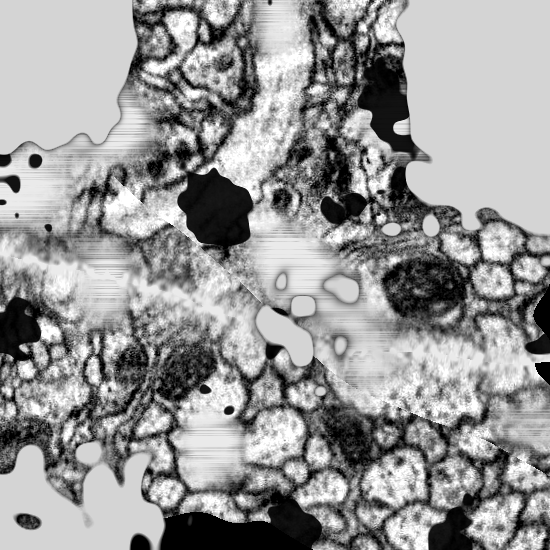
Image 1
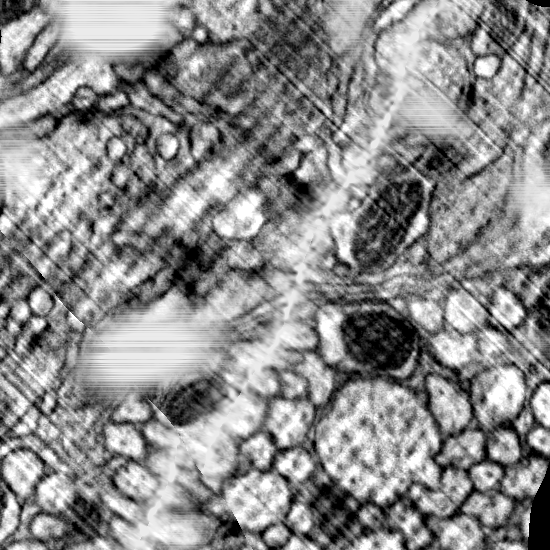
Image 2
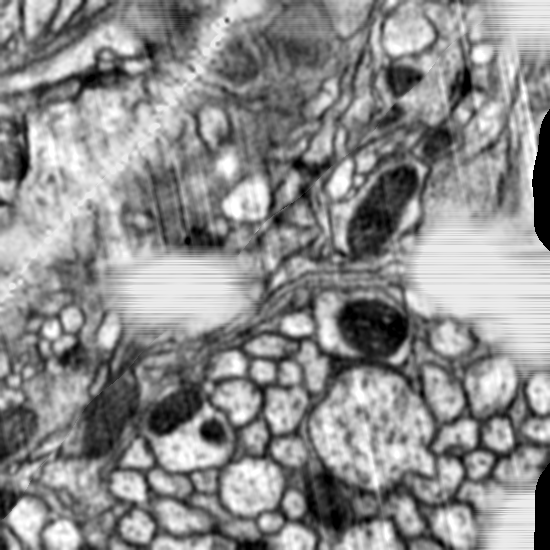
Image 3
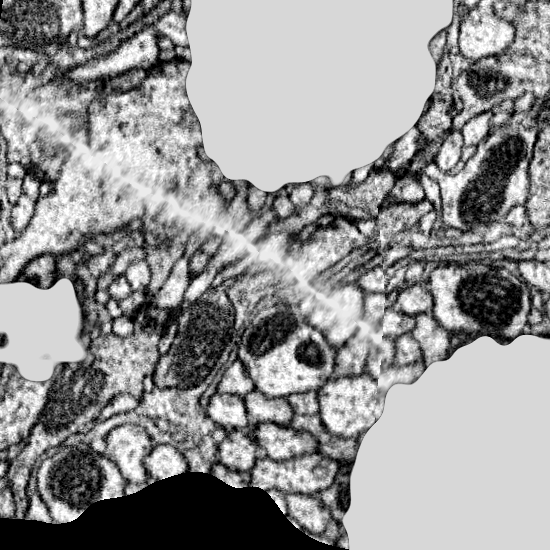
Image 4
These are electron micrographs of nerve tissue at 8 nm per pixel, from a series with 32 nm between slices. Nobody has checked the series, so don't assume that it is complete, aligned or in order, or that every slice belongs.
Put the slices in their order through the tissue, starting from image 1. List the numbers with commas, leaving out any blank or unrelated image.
1, 2, 3, 4

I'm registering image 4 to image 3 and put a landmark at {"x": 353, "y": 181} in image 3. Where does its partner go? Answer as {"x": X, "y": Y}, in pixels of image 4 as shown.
{"x": 462, "y": 154}

